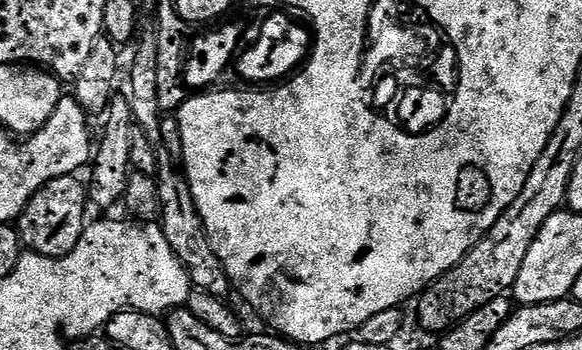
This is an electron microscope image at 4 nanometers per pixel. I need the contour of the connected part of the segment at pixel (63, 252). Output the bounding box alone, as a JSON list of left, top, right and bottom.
[16,174,88,258]

